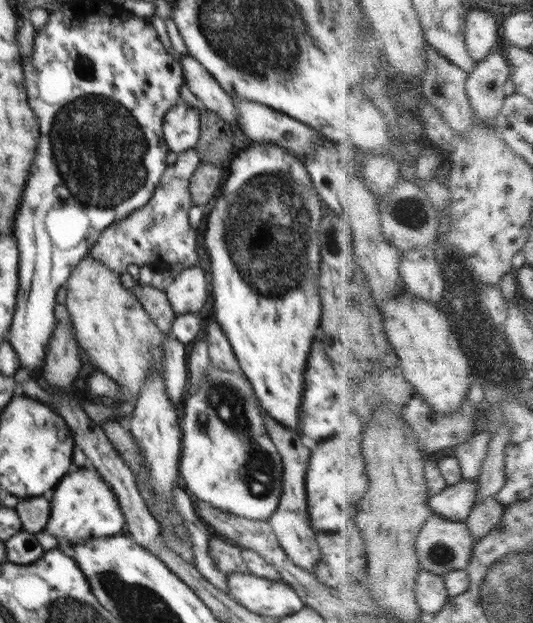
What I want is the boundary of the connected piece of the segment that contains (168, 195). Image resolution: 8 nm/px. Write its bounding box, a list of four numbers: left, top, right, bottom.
[88,149,202,273]

